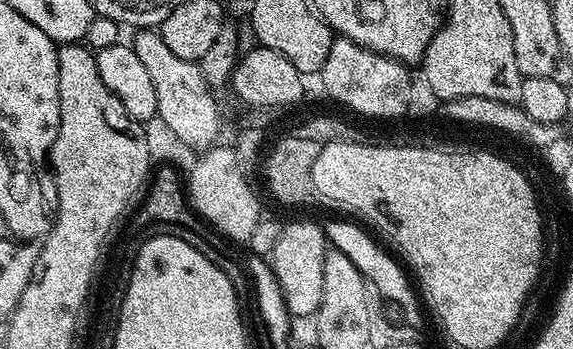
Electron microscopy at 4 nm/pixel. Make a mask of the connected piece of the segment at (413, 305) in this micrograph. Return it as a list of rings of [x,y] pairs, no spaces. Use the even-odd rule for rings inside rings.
[[[340,217],[324,222],[324,229],[328,244],[343,255],[352,260],[353,265],[361,271],[371,287],[379,294],[382,300],[390,301],[403,313],[402,322],[411,329],[419,331],[425,323],[425,314],[420,296],[410,279],[410,276],[401,269],[402,264],[388,251],[388,253],[367,233],[369,232],[362,224],[354,220]]]

